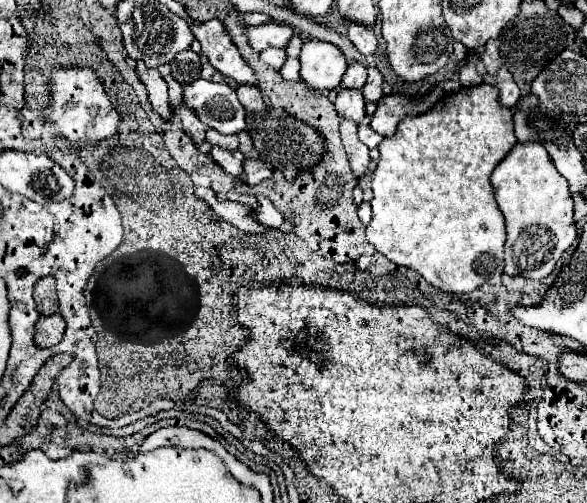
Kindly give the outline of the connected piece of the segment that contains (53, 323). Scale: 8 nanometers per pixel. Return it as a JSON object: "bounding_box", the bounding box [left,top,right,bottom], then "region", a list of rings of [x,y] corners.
{"bounding_box":[33,315,65,347],"region":[[[49,315],[49,317],[39,317],[35,323],[35,335],[33,341],[37,347],[53,347],[55,343],[61,341],[63,331],[65,331],[65,321],[61,315]]]}

